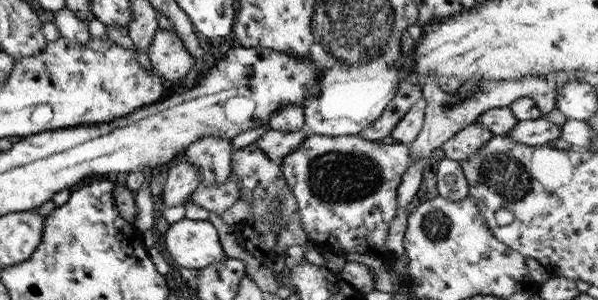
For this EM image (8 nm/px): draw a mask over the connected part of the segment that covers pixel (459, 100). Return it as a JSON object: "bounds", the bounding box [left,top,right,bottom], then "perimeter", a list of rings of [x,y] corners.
{"bounds":[408,74,556,161],"perimeter":[[[426,74],[426,80],[422,84],[421,95],[426,101],[424,107],[424,121],[419,134],[409,145],[408,161],[422,160],[428,158],[434,150],[442,145],[442,142],[449,138],[454,132],[464,126],[474,123],[482,113],[488,109],[506,107],[520,97],[530,97],[535,106],[540,111],[541,117],[546,117],[548,112],[554,109],[556,101],[556,88],[548,85],[544,77],[539,78],[534,75],[524,76],[515,80],[488,80],[488,79],[468,79],[452,93],[440,91],[436,78],[432,74]]]}

